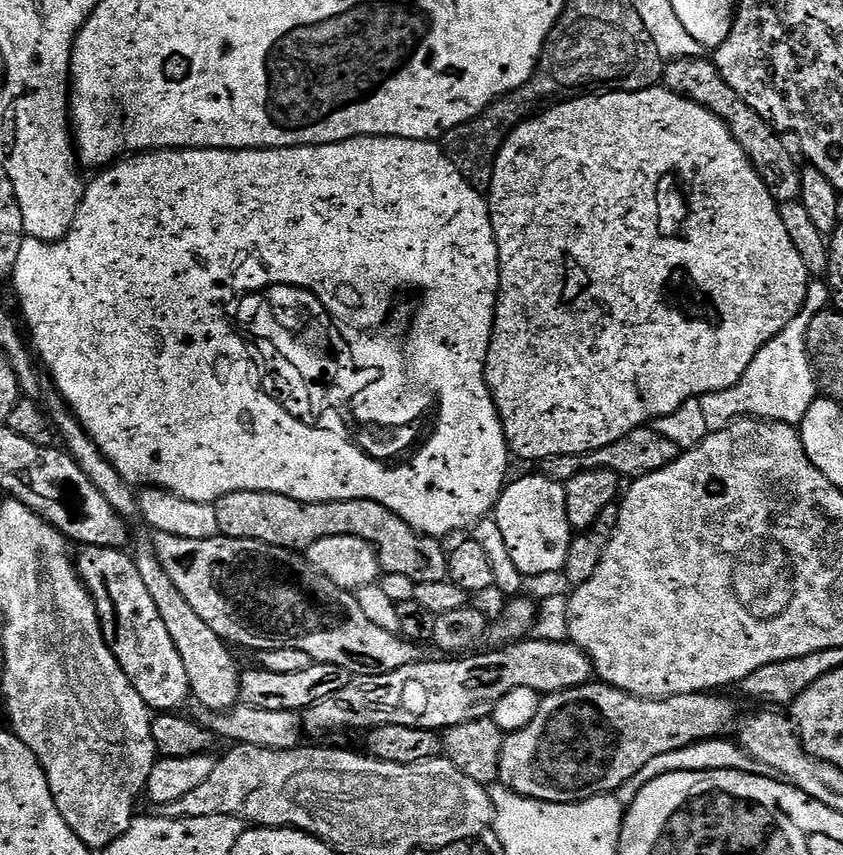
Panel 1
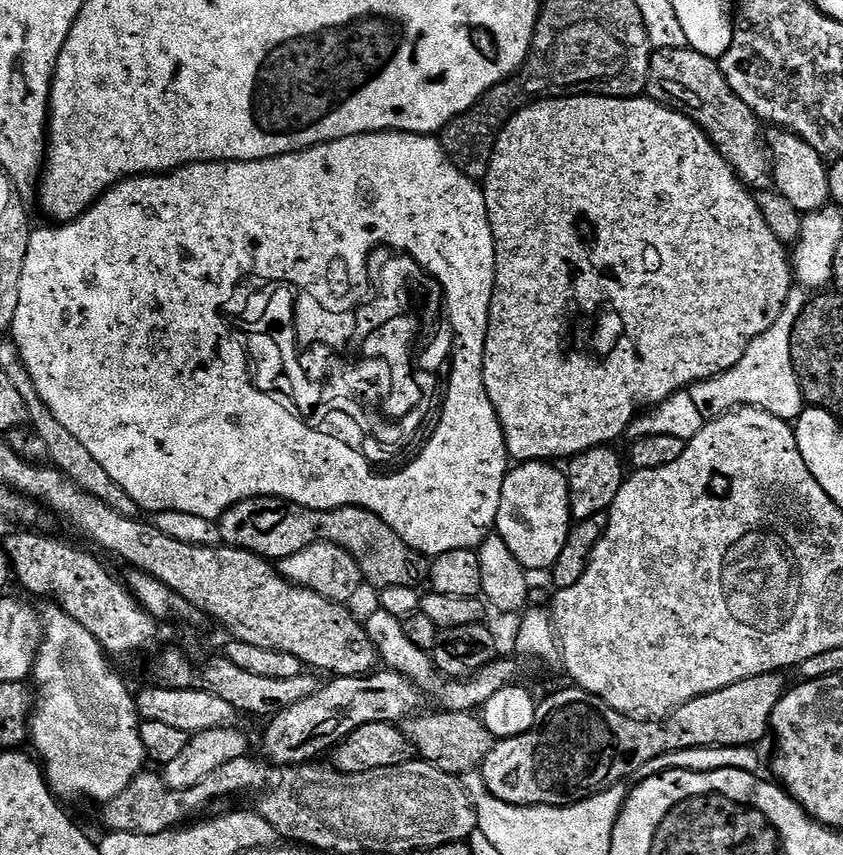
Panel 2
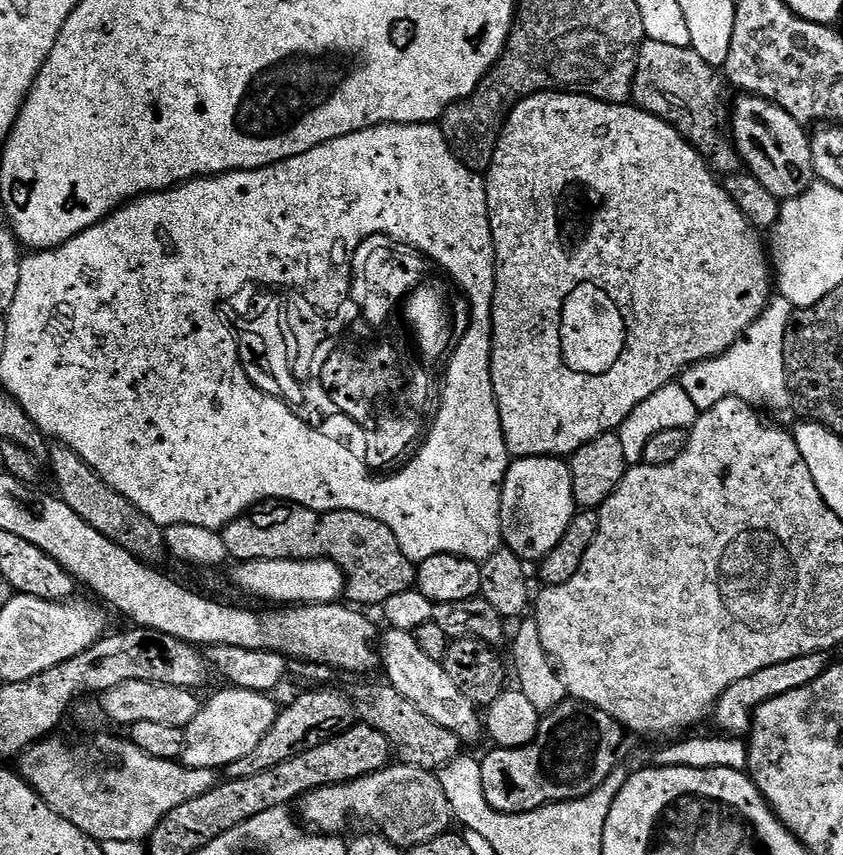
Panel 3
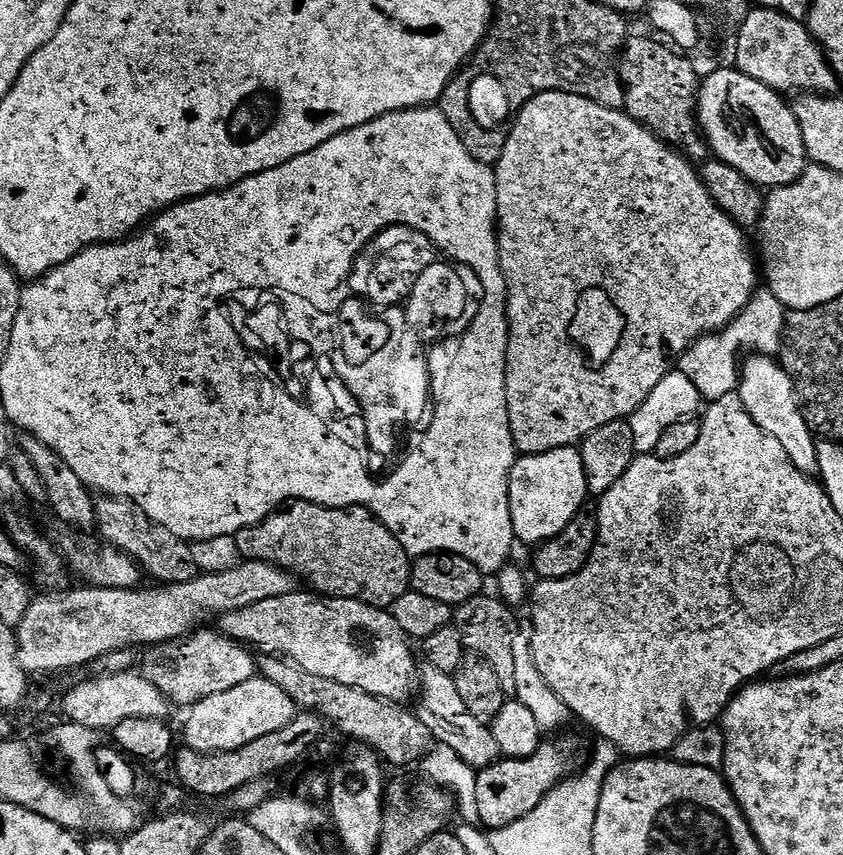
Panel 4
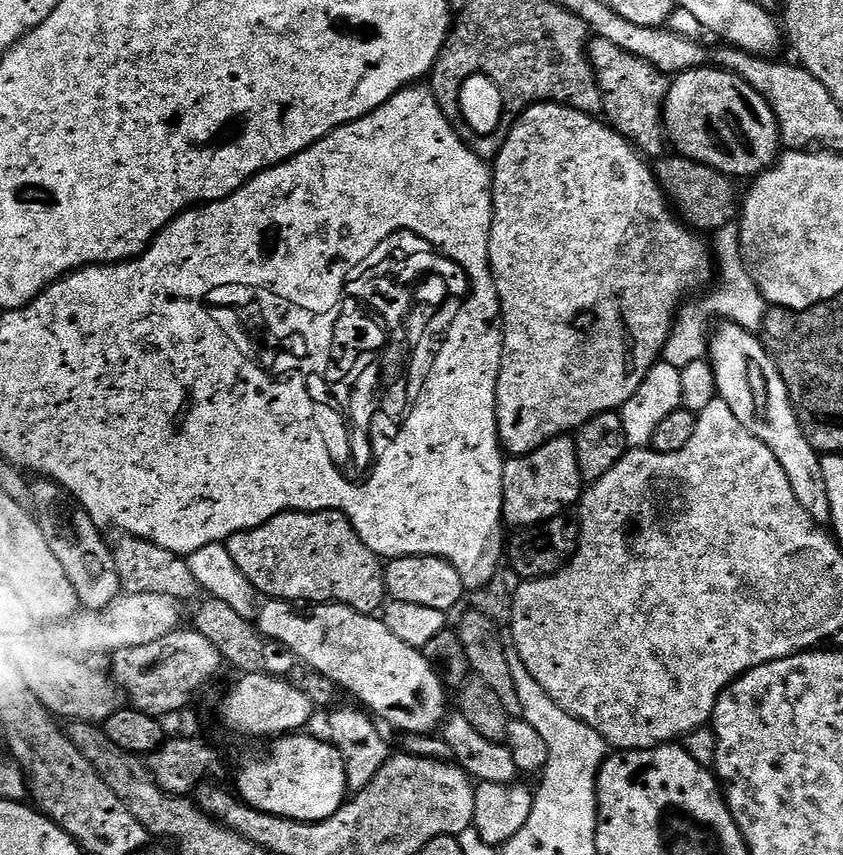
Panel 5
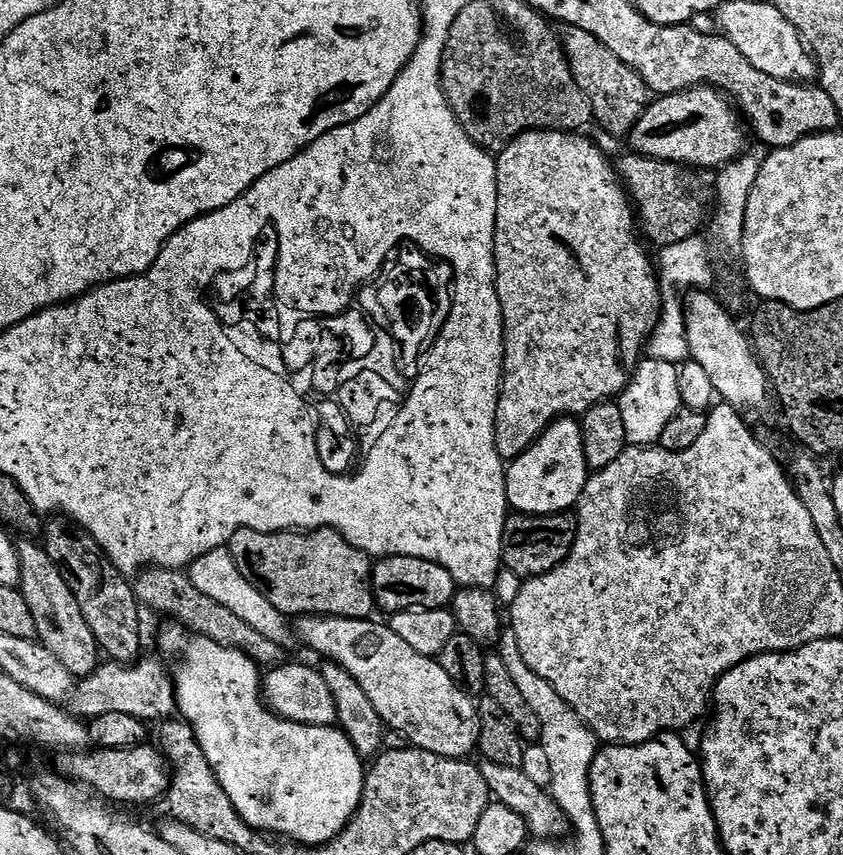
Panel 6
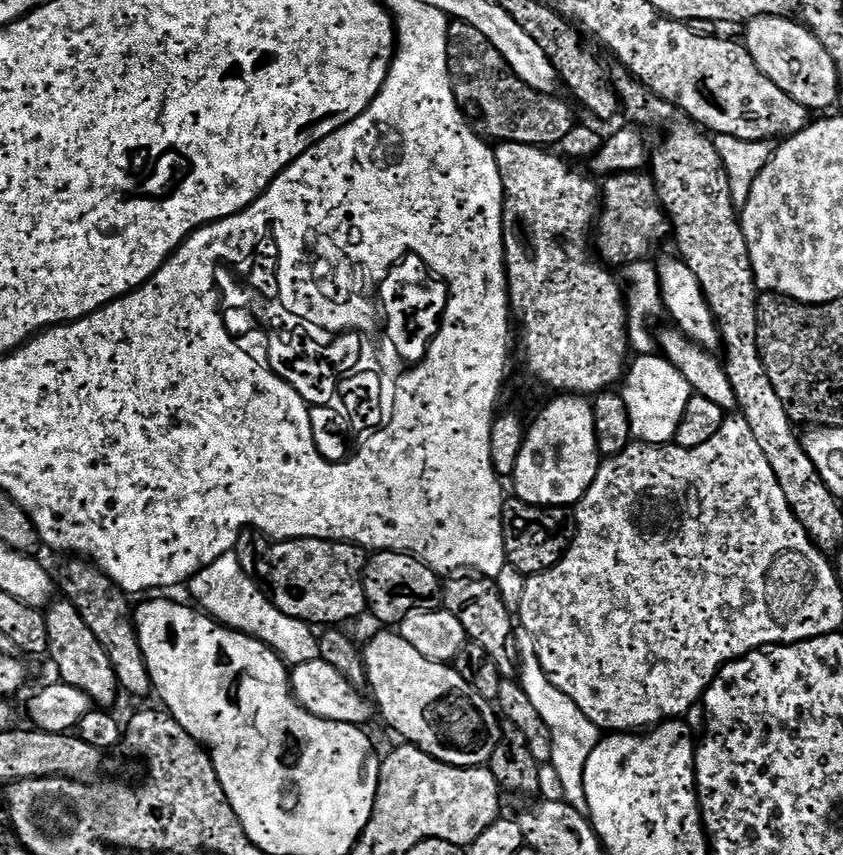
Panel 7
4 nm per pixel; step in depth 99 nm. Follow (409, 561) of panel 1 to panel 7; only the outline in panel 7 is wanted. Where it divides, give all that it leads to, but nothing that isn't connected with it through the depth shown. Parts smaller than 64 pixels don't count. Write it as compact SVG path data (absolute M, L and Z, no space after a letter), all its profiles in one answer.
M255 530L240 533L235 549L242 570L260 587L263 592L290 618L298 618L313 626L344 626L347 620L356 620L365 615L368 603L364 593L365 549L356 544L347 544L344 540L273 540Z

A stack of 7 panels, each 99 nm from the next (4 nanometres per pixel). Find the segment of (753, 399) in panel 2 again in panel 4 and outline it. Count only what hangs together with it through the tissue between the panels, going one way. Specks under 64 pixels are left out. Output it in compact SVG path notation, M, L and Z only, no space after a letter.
M767 290L753 292L748 305L726 327L718 332L701 336L678 357L678 370L686 374L693 388L705 401L721 400L733 395L740 382L742 357L745 354L775 357L779 353L780 340L784 336L785 315L784 304L778 302L778 298L774 298L772 292Z

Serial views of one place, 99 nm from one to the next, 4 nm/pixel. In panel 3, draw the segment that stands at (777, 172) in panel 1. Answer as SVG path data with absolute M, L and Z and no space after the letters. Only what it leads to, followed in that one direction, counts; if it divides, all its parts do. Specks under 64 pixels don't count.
M645 39L636 59L631 103L672 124L686 142L696 147L713 172L721 177L733 176L741 171L742 161L731 131L726 127L724 88L721 73L702 62L692 47L666 46L666 42Z

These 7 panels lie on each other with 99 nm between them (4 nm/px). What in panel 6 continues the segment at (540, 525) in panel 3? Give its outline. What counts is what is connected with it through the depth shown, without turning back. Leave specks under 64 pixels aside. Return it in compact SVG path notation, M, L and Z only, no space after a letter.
M557 418L521 456L507 465L506 498L509 509L526 516L549 516L575 509L584 487L588 485L589 475L580 420Z

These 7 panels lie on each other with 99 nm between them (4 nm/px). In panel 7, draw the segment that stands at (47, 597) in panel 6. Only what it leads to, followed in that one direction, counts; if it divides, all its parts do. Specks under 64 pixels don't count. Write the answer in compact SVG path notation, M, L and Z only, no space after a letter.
M53 599L44 612L46 618L46 638L48 639L47 659L52 659L56 672L63 683L74 686L74 690L82 690L93 705L108 710L113 706L116 695L121 695L122 689L114 674L114 666L110 666L110 658L106 658L106 650L102 650L102 642L94 638L90 626L82 619L82 614L69 600Z

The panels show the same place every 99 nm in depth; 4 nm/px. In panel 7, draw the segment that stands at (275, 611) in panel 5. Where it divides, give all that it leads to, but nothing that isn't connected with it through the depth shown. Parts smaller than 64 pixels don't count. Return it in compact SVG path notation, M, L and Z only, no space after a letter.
M380 630L376 637L367 645L363 645L364 665L366 666L366 674L368 675L367 687L372 688L370 691L371 699L374 701L375 707L378 709L378 716L381 716L394 731L401 737L401 741L412 744L416 748L420 748L426 754L430 754L435 760L441 760L443 764L450 766L458 766L459 768L482 768L491 761L492 755L496 748L501 747L500 740L500 724L501 717L498 715L497 709L494 707L493 701L482 698L482 694L478 694L478 690L474 690L466 682L466 678L462 678L462 674L456 672L455 667L451 663L439 664L430 658L426 658L422 654L418 654L418 650L414 650L414 646L410 646L410 642L406 642L406 638L402 638L399 631L396 630Z

